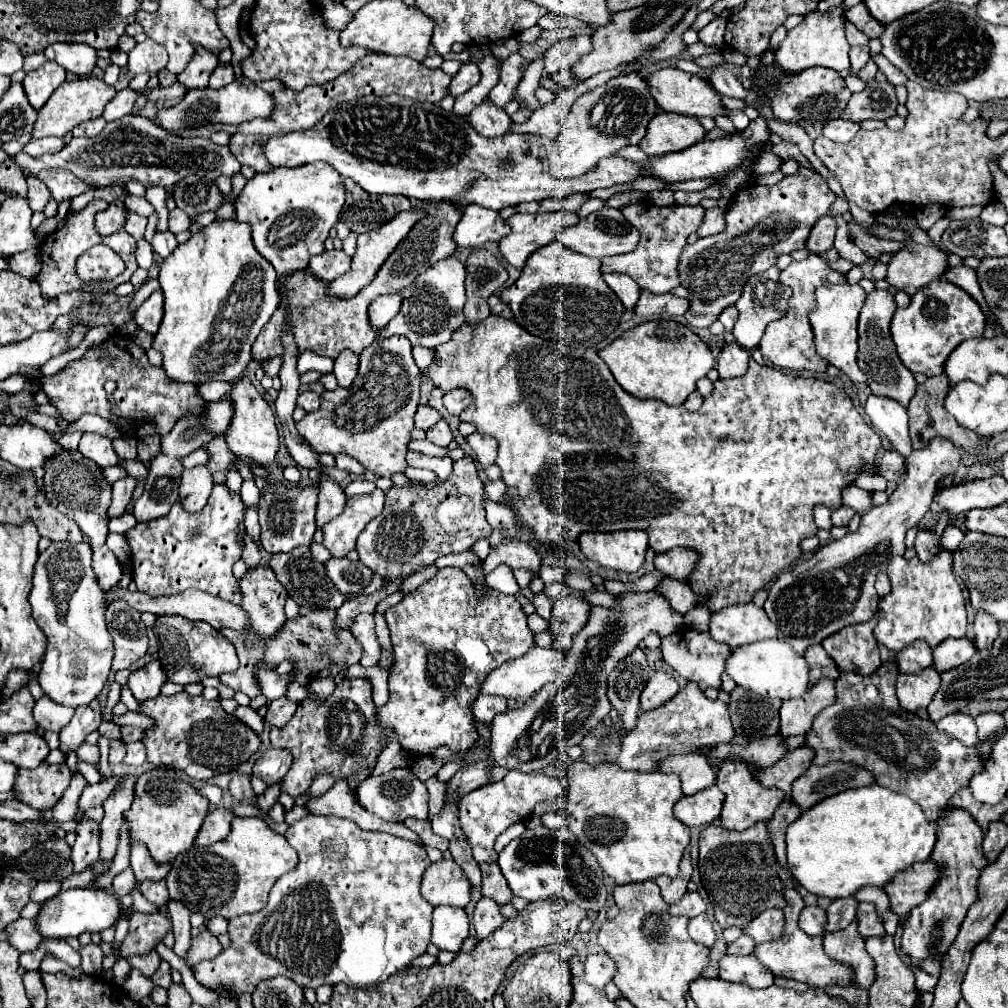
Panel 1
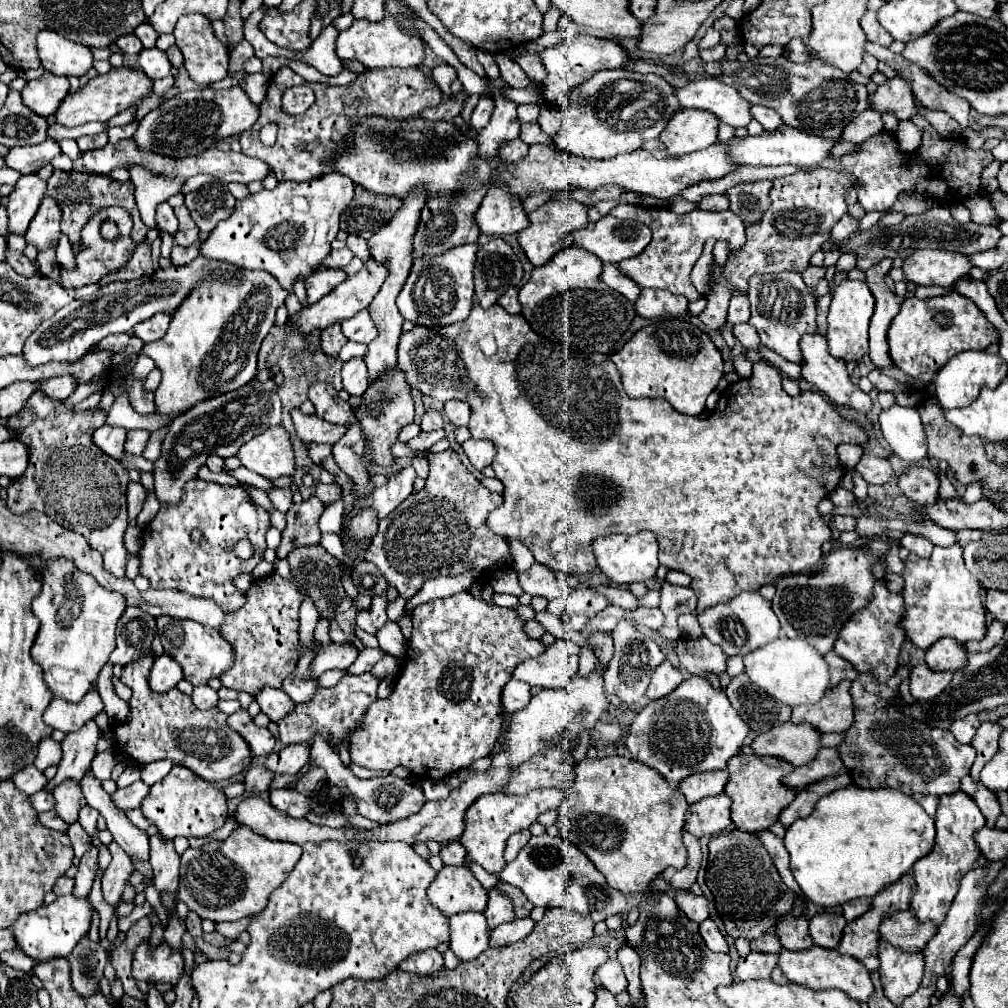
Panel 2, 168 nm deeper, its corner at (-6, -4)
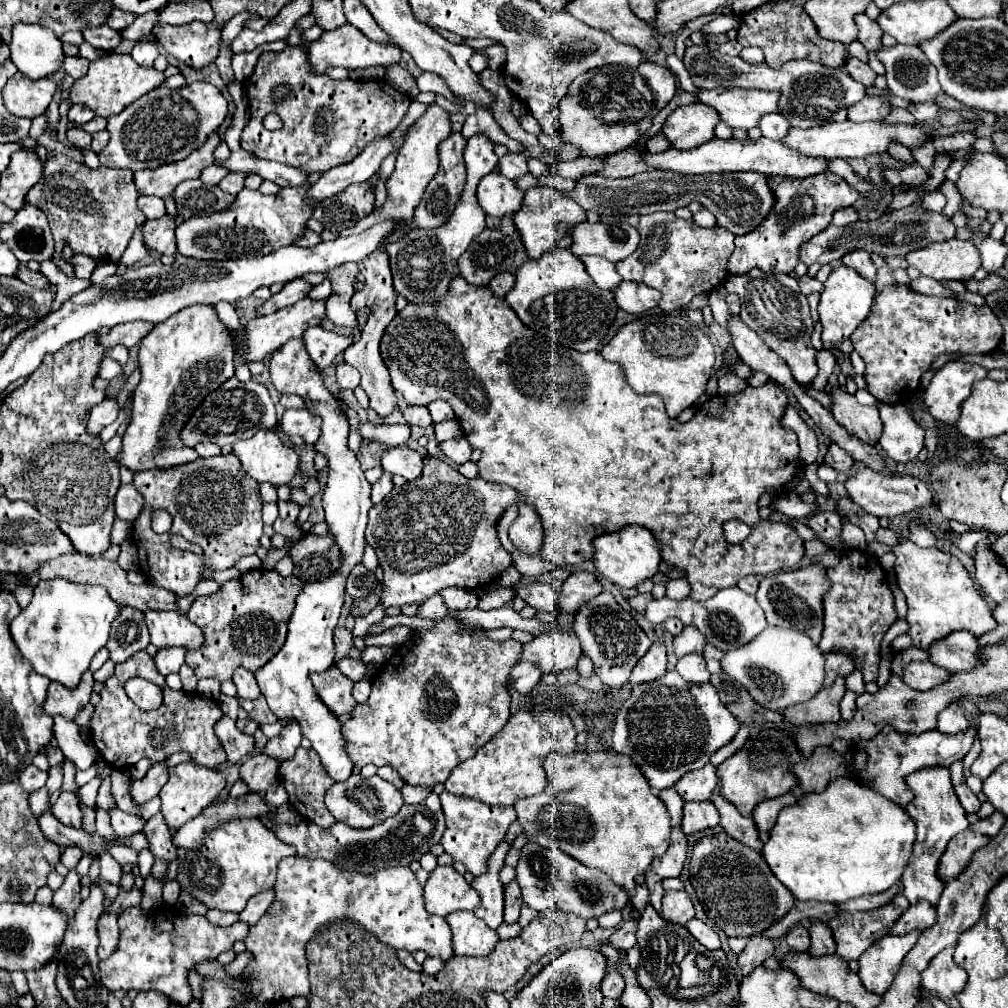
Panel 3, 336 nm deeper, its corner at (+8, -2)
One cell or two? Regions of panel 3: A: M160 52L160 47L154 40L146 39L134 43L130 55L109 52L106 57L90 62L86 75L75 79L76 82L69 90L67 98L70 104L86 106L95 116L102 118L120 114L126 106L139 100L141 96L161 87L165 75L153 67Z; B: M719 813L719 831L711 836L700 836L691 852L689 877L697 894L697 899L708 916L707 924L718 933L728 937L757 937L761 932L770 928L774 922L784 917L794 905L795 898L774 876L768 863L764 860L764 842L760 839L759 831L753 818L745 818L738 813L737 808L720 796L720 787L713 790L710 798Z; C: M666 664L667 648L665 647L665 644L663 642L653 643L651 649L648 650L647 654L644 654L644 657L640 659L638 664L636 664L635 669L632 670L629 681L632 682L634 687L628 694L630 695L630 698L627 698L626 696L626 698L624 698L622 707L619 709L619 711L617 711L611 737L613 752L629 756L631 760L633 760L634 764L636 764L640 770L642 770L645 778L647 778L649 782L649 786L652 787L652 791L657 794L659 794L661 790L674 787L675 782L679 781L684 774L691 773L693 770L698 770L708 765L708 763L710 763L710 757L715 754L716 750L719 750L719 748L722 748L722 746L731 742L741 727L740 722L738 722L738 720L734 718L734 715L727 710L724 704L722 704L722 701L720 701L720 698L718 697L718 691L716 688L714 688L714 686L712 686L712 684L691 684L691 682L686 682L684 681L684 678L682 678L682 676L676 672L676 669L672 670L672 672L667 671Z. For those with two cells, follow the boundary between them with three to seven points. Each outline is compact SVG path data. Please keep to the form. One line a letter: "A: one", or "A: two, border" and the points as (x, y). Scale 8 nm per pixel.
A: two, border (130, 55), (139, 65), (152, 67)
B: two, border (719, 829), (722, 829), (737, 841), (748, 845), (761, 855)
C: two, border (666, 670), (660, 677), (634, 685)

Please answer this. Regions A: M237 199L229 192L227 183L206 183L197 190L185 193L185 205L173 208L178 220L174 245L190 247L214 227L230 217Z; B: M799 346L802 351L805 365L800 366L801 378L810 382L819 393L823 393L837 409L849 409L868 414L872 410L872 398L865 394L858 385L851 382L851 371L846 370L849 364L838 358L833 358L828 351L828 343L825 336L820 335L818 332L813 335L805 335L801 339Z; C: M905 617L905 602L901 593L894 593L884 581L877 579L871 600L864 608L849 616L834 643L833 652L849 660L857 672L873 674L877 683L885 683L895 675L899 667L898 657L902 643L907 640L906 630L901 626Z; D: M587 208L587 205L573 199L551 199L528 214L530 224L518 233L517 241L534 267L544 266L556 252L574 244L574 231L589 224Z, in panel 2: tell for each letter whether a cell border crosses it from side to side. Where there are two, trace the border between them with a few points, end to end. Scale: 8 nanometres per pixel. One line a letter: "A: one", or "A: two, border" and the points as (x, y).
A: two, border (185, 205), (191, 219), (198, 228), (200, 236)
B: one
C: one
D: one

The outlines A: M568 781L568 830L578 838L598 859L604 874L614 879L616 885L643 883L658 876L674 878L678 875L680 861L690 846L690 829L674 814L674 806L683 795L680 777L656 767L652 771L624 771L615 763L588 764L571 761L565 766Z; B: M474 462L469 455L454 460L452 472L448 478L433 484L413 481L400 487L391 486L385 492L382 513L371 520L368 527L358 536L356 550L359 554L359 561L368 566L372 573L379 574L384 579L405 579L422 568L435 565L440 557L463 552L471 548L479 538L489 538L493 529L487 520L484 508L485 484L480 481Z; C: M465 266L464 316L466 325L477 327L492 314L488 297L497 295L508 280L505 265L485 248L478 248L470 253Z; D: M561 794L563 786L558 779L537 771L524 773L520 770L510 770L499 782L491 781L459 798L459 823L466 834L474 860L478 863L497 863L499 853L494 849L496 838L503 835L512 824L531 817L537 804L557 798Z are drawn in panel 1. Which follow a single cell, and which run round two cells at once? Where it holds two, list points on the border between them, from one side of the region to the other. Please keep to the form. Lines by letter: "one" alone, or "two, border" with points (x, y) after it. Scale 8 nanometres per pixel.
A: one
B: one
C: one
D: one

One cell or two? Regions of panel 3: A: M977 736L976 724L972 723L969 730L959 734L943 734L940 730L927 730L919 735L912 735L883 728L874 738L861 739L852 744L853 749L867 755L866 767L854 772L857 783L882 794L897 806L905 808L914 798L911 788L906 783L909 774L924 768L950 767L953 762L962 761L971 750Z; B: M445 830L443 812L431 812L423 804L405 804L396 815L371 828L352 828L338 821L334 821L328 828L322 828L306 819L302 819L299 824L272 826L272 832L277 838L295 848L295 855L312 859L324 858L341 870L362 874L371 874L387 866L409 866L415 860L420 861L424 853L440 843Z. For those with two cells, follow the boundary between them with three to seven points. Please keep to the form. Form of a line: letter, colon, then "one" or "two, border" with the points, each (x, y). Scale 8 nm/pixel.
A: one
B: one

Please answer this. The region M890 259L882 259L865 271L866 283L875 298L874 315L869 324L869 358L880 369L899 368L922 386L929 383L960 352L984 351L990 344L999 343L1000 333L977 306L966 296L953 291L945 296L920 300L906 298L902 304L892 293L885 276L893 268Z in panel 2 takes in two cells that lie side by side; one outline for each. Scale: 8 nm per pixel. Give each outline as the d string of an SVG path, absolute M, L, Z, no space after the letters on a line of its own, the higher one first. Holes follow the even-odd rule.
M882 259L880 263L874 264L865 271L866 283L875 298L874 315L869 324L869 358L871 364L880 369L893 368L894 363L888 354L886 333L890 324L898 314L900 302L897 295L892 293L888 284L885 283L885 276L893 268L890 259Z
M955 291L926 300L916 296L906 298L886 333L888 354L894 367L918 380L919 389L929 385L936 373L960 352L984 351L990 344L999 343L1000 337L985 314L969 298Z

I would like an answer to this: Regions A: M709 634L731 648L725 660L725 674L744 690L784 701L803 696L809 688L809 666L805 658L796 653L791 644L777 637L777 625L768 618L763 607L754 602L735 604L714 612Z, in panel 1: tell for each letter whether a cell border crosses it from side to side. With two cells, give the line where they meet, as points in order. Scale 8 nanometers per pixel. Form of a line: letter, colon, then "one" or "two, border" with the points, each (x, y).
A: two, border (776, 637), (745, 643), (731, 649)

